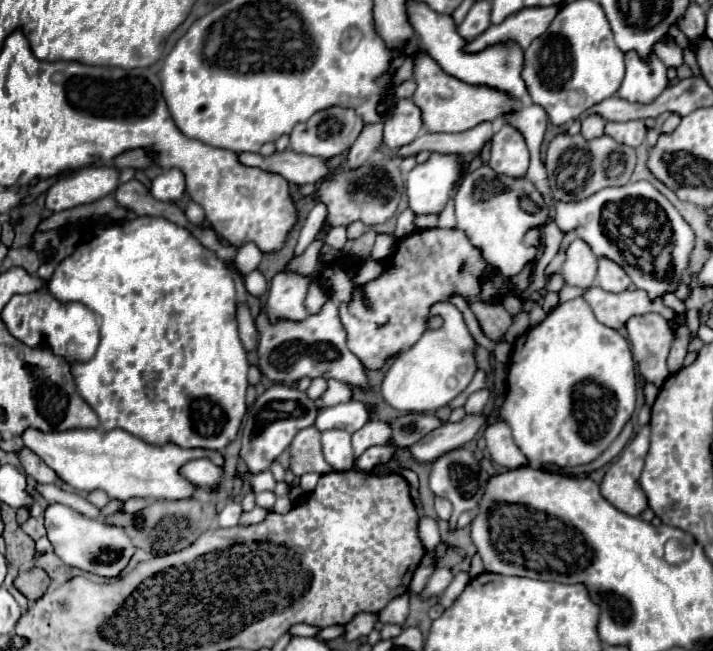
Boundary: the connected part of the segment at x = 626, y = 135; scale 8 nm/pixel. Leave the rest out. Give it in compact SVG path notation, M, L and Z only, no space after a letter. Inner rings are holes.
M629 120L629 122L607 122L605 134L613 140L619 140L619 144L627 146L639 146L645 140L647 128L643 120Z

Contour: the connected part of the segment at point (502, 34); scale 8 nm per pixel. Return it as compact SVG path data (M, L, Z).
M563 2L551 4L547 8L525 8L503 20L499 26L489 26L487 32L483 32L477 40L471 40L467 44L467 50L479 52L489 44L497 44L505 40L515 40L517 44L521 44L523 50L527 50L527 44L539 38L549 28L551 20L555 20L561 4Z

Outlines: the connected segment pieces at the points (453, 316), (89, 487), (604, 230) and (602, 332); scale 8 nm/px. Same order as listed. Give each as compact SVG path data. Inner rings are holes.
M451 302L433 304L429 310L443 318L441 328L427 328L407 352L399 354L381 384L381 394L399 412L431 412L447 406L467 388L477 372L477 342L469 334L463 314Z
M121 428L115 430L67 430L67 432L49 432L43 434L39 430L27 430L23 434L23 444L31 448L37 456L45 460L45 464L55 470L55 474L67 482L69 486L93 492L103 490L109 498L129 500L129 498L151 498L151 500L181 500L191 498L195 488L179 474L179 468L193 458L211 458L215 464L223 466L223 454L201 448L179 448L175 444L153 446L143 442Z
M629 182L619 188L603 188L587 200L563 202L553 198L555 224L567 232L577 232L597 258L617 262L635 288L645 290L649 300L675 292L683 272L691 264L695 234L675 206L649 182Z
M573 298L561 302L543 322L529 328L515 340L509 360L507 394L499 410L499 418L509 422L515 444L527 456L531 468L541 468L545 464L573 468L599 458L631 418L635 400L637 374L629 342L617 330L603 326L583 298Z

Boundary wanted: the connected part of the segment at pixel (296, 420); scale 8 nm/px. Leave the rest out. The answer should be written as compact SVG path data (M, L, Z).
M289 386L277 388L277 392L263 392L243 420L239 458L247 464L249 474L269 470L271 462L291 444L295 434L315 422L315 402L305 392L293 392Z

